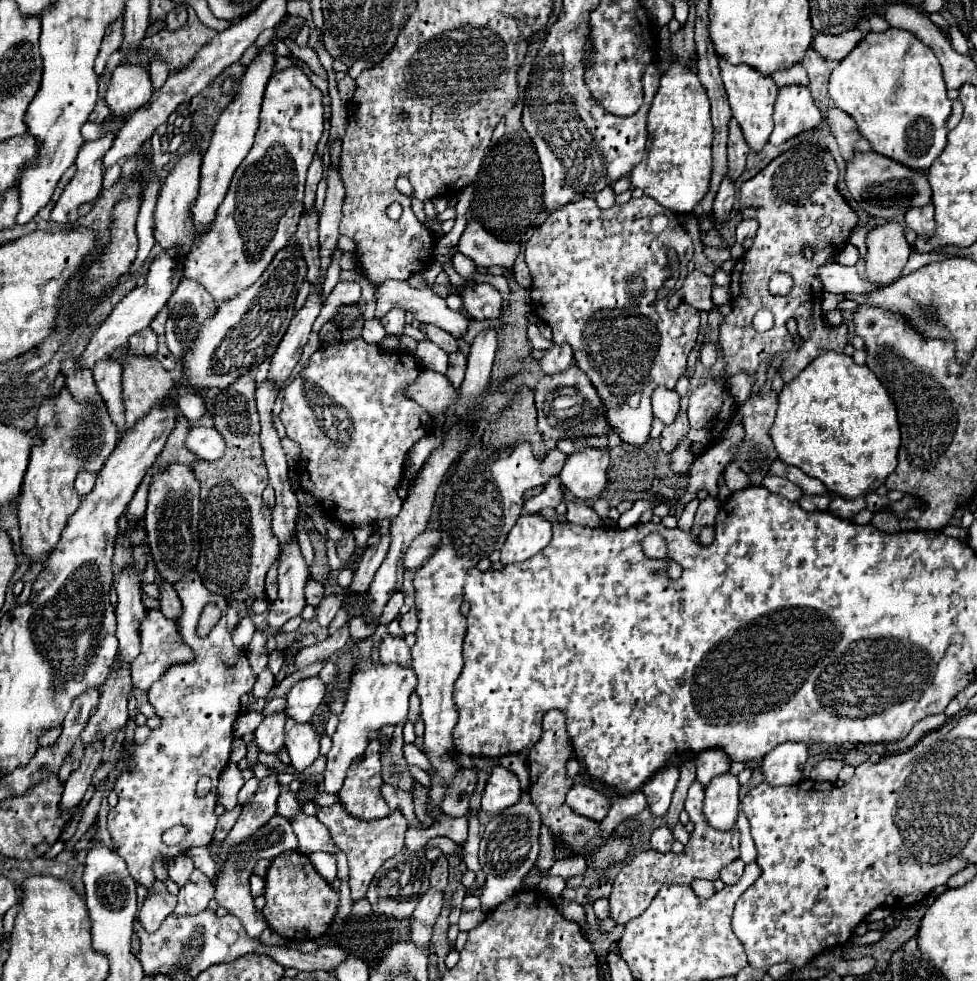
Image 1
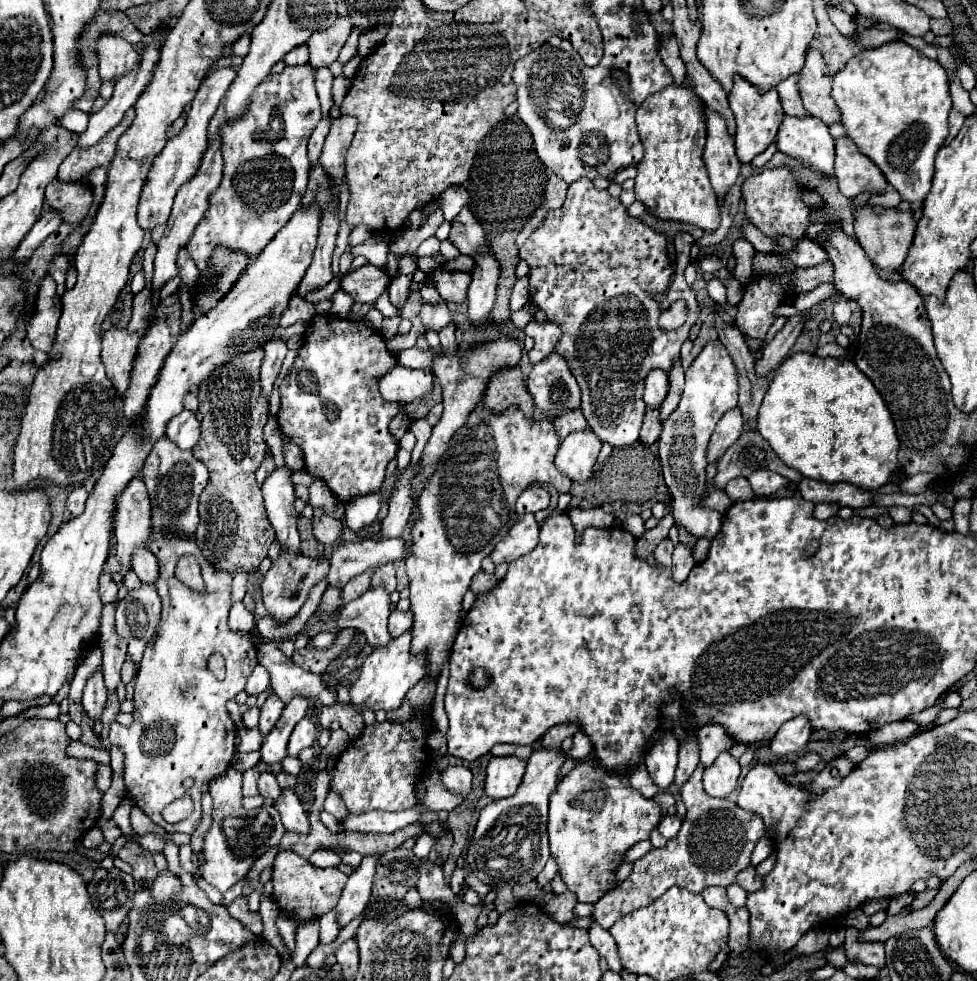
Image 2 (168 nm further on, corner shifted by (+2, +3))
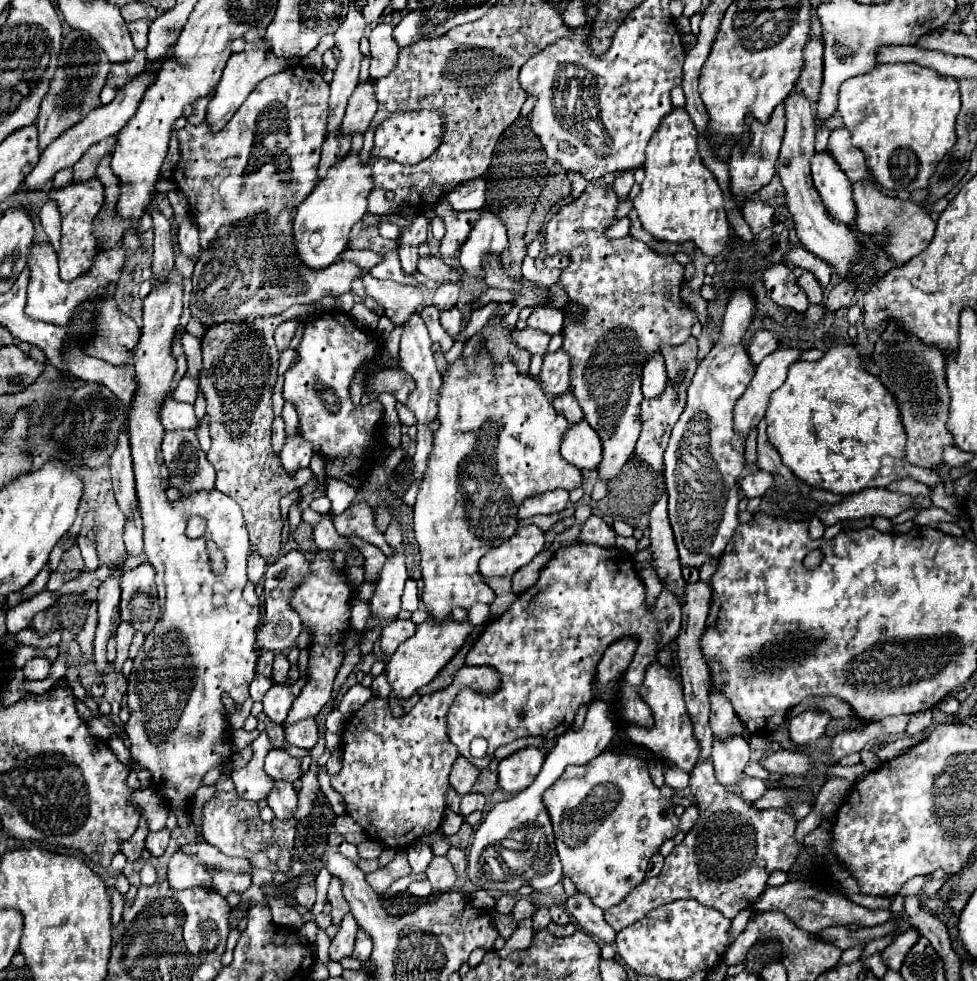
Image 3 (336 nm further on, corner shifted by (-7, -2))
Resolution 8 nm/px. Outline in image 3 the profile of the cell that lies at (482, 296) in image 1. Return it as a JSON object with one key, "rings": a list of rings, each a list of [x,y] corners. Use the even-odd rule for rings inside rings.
{"rings":[[[427,255],[427,257],[419,257],[419,263],[417,263],[417,269],[429,277],[429,279],[435,279],[437,283],[445,283],[445,281],[459,281],[459,273],[449,269],[439,257],[435,255]]]}

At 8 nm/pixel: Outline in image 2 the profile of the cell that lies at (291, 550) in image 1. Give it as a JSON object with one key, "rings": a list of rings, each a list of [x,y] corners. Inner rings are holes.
{"rings":[[[288,466],[276,468],[266,482],[262,484],[264,506],[268,512],[268,520],[276,530],[276,542],[280,550],[292,550],[300,554],[300,534],[298,534],[298,514],[294,510],[294,486],[290,482]]]}

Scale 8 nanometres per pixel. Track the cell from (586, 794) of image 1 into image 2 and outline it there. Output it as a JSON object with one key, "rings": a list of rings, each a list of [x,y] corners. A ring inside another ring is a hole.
{"rings":[[[578,764],[552,792],[550,796],[550,818],[548,818],[548,836],[550,852],[558,860],[560,874],[568,888],[578,896],[578,902],[598,902],[598,898],[614,882],[614,870],[618,868],[620,856],[640,840],[648,840],[650,832],[660,822],[660,806],[654,800],[642,798],[640,792],[632,790],[628,776],[614,776],[602,766]]]}

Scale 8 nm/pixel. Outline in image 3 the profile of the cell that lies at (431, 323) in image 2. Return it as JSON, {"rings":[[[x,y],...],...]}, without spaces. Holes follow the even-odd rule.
{"rings":[[[439,283],[439,287],[435,289],[435,297],[433,297],[433,303],[439,307],[439,309],[449,309],[457,297],[459,297],[459,283]]]}

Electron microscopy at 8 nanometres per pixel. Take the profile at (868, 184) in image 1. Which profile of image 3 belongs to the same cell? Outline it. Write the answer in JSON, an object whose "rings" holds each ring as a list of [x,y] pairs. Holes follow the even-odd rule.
{"rings":[[[845,127],[833,129],[829,135],[829,153],[837,161],[839,169],[851,179],[859,181],[869,175],[869,169],[865,165],[863,153],[851,145],[851,135]]]}

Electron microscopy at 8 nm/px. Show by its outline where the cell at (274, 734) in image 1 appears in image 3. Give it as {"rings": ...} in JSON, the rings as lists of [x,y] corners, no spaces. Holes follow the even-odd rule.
{"rings":[[[299,679],[293,685],[277,685],[277,683],[273,683],[273,687],[265,693],[265,699],[263,699],[265,715],[271,721],[283,725],[291,705],[293,705],[295,697],[299,695],[299,691],[303,689],[303,685],[305,685],[305,679]]]}

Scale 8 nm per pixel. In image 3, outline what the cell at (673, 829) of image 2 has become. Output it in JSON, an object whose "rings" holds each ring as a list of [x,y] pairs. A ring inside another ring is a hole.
{"rings":[[[693,803],[691,807],[685,809],[685,813],[683,813],[683,817],[681,817],[681,831],[687,833],[687,831],[695,825],[697,817],[699,817],[699,807],[697,807],[697,803]]]}

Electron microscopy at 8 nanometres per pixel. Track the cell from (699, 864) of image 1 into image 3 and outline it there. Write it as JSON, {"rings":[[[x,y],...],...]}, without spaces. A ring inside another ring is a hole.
{"rings":[[[711,759],[699,761],[693,767],[689,789],[701,809],[697,823],[665,859],[657,877],[643,879],[617,907],[605,911],[605,921],[615,931],[633,925],[651,909],[677,899],[695,899],[733,919],[739,911],[753,907],[773,871],[787,873],[801,853],[801,845],[795,841],[797,819],[781,809],[757,811],[739,795],[721,787],[713,775]]]}

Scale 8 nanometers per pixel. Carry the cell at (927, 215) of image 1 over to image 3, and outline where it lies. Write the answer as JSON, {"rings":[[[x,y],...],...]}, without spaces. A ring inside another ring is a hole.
{"rings":[[[915,63],[879,65],[865,75],[847,79],[839,87],[839,109],[851,141],[865,155],[873,179],[881,187],[923,189],[937,163],[953,147],[955,119],[961,95],[955,77],[945,77],[935,69]]]}

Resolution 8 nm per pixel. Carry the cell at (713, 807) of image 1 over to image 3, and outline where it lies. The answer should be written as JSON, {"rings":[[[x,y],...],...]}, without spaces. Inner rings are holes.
{"rings":[[[731,735],[729,739],[713,739],[711,759],[715,765],[717,781],[725,787],[739,783],[743,775],[743,767],[749,761],[749,743],[741,735]]]}

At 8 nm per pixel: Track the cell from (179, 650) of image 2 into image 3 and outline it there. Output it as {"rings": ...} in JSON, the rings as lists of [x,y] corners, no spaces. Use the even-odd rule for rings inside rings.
{"rings":[[[169,281],[161,283],[161,287],[153,287],[143,301],[141,339],[135,347],[137,395],[129,407],[129,437],[137,501],[143,517],[143,547],[149,563],[157,571],[155,583],[163,607],[161,619],[133,659],[133,671],[127,679],[127,707],[131,719],[125,725],[125,731],[131,741],[131,755],[153,775],[151,785],[159,785],[157,791],[175,811],[179,827],[187,827],[187,799],[191,799],[195,789],[201,787],[209,769],[223,767],[233,755],[231,743],[225,737],[229,723],[221,703],[221,693],[237,695],[237,699],[249,697],[249,683],[255,677],[257,663],[253,645],[261,611],[259,607],[247,605],[241,595],[247,583],[249,555],[249,535],[241,507],[217,489],[197,491],[181,501],[169,501],[165,495],[169,485],[169,473],[161,455],[165,429],[157,413],[169,393],[175,373],[171,343],[179,327],[181,311],[181,283]],[[193,515],[207,521],[207,531],[201,539],[189,539],[185,535],[187,519]],[[205,539],[215,541],[223,551],[227,559],[225,573],[215,575],[211,571]]]}

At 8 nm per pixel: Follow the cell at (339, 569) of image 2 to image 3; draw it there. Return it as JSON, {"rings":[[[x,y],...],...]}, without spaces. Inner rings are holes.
{"rings":[[[323,515],[321,521],[313,527],[313,541],[315,541],[315,545],[319,545],[319,549],[329,551],[329,553],[333,553],[335,549],[343,549],[345,553],[353,551],[353,545],[349,543],[349,539],[341,537],[335,531],[335,527],[331,523],[331,515]]]}

